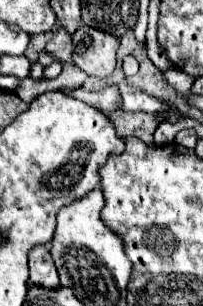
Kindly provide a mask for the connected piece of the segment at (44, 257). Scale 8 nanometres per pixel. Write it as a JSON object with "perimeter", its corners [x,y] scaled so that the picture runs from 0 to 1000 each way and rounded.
{"perimeter":[[[182,801],[182,814],[143,827],[143,879],[153,879],[153,925],[212,938],[291,938],[281,873],[222,801]]]}

